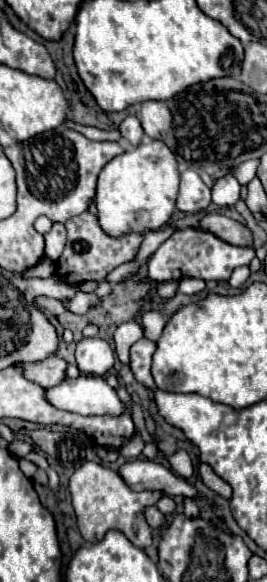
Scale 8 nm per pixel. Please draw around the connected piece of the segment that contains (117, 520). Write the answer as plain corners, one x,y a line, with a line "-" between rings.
87,461
83,463
69,479
69,491
73,499
73,509
77,515
77,527
85,541
99,543
107,531
119,529
133,545
145,549
153,541
153,529
147,525
143,517
143,509
147,505
155,505
163,493
159,491
131,491
121,479
119,473
107,469
99,463

